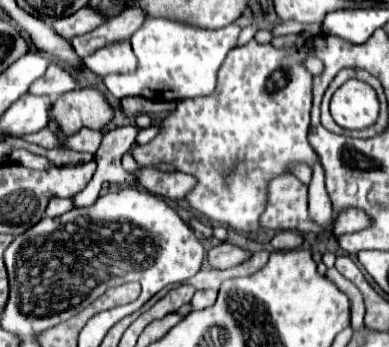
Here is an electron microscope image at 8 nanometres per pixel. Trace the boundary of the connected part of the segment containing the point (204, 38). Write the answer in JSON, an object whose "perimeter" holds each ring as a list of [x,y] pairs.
{"perimeter":[[[146,18],[132,34],[130,42],[138,58],[138,68],[132,74],[110,74],[104,78],[106,88],[118,100],[126,96],[144,96],[150,100],[182,100],[206,96],[214,92],[216,72],[226,54],[236,46],[240,26],[230,24],[220,30],[202,30],[164,18]]]}

